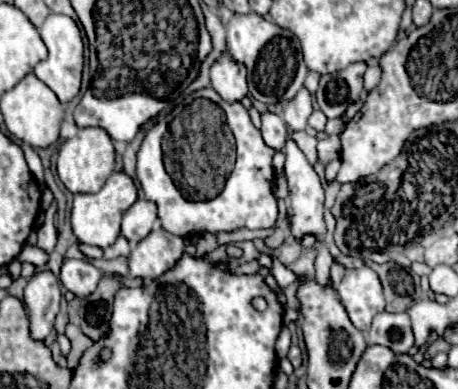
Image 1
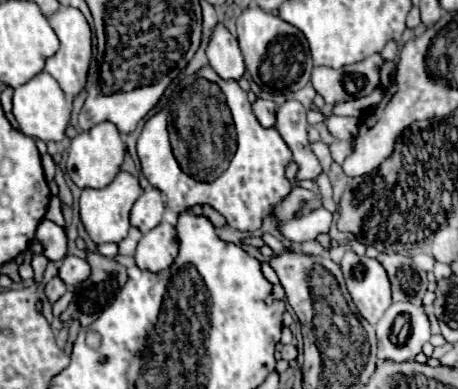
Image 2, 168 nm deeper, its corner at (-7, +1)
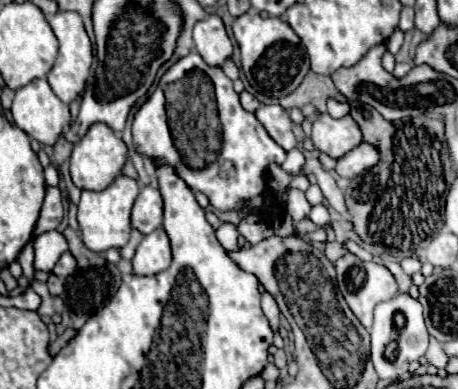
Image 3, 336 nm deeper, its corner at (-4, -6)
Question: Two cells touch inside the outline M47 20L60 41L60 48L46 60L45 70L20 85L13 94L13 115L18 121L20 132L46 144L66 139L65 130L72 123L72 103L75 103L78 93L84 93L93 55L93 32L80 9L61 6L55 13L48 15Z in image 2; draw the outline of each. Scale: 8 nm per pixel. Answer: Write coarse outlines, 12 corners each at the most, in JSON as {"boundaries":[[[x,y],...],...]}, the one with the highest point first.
{"boundaries":[[[76,7],[47,20],[60,41],[45,71],[76,100],[92,64],[93,32]],[[43,70],[13,94],[24,135],[66,139],[72,103]]]}

